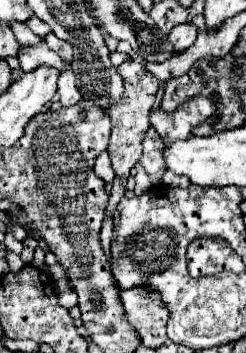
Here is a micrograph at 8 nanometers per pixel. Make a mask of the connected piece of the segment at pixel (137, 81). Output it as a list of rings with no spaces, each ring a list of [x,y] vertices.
[[[129,58],[125,60],[117,72],[123,76],[123,82],[125,82],[125,96],[121,98],[119,104],[115,104],[111,110],[109,110],[109,116],[111,116],[111,142],[109,142],[109,156],[111,156],[111,162],[113,162],[113,170],[115,170],[115,180],[113,180],[113,190],[111,190],[111,196],[109,196],[109,204],[107,204],[107,210],[105,214],[107,216],[113,216],[119,200],[125,196],[125,182],[127,182],[127,176],[129,176],[129,170],[137,164],[137,160],[141,158],[141,142],[143,142],[143,136],[149,128],[149,114],[153,110],[153,104],[155,104],[155,94],[159,90],[159,80],[149,74],[143,64],[139,64],[137,60]]]

